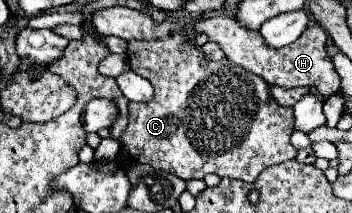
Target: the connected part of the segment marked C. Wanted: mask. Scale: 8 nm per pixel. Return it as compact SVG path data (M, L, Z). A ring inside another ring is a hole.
M174 33L158 41L128 41L130 69L146 77L156 91L150 103L130 103L128 127L120 137L120 143L126 145L128 153L136 161L178 175L184 181L204 179L204 175L216 173L218 177L254 183L266 167L294 159L298 153L290 143L290 135L294 131L294 109L274 103L268 95L270 85L258 75L248 73L228 59L210 61L198 47L184 49L184 41L188 41L188 37L182 33Z

